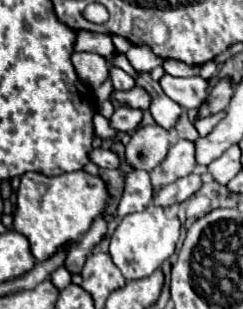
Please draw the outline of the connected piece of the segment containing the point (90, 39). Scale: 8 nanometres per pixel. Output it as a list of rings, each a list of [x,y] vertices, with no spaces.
[[[79,31],[79,33],[77,33],[75,51],[97,53],[97,55],[105,57],[107,61],[113,59],[113,55],[117,55],[117,49],[115,49],[115,45],[113,45],[113,41],[111,41],[111,35],[91,33],[91,31]]]

